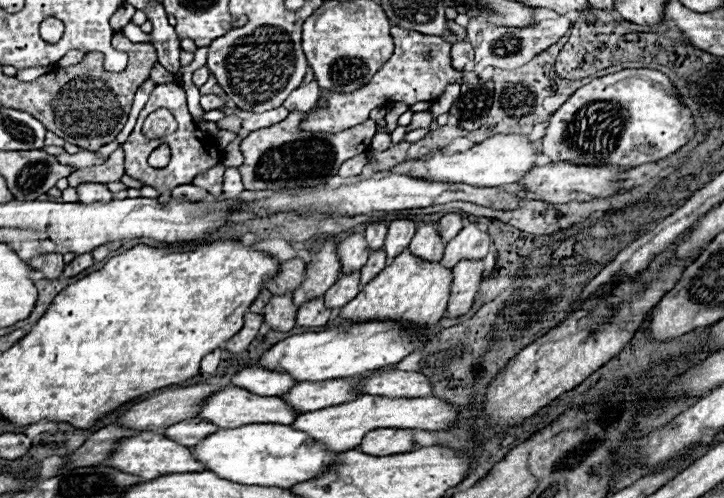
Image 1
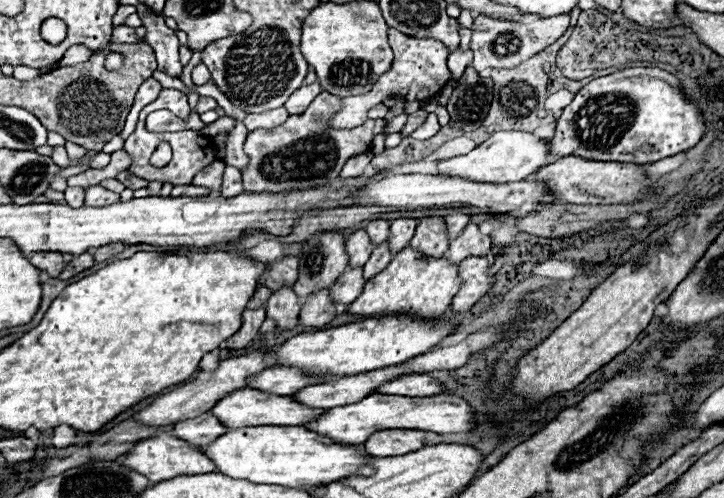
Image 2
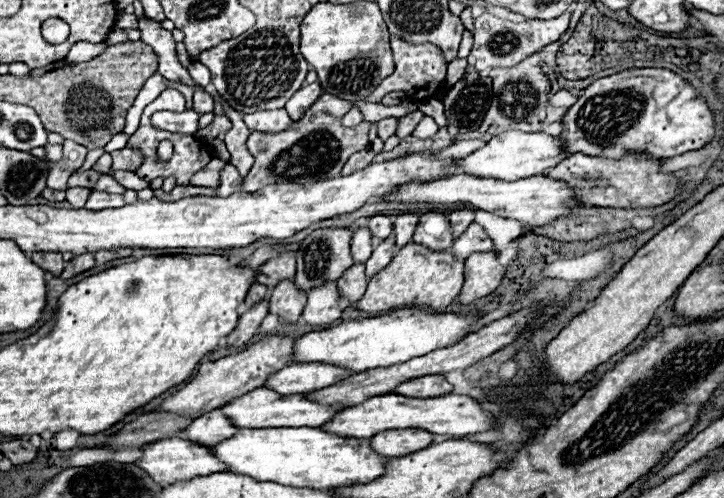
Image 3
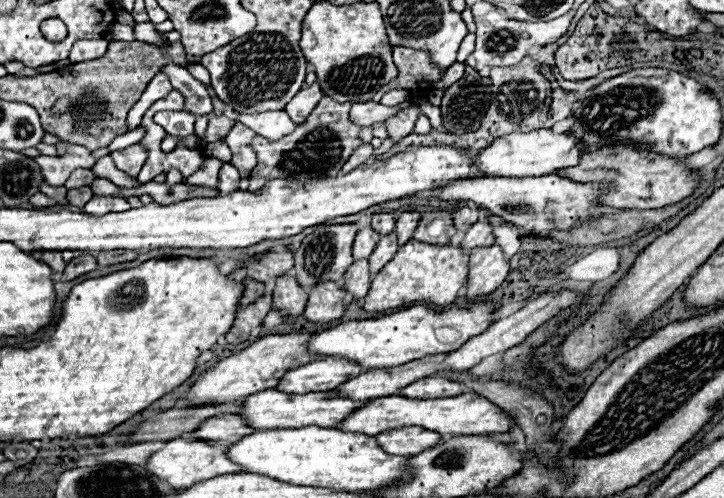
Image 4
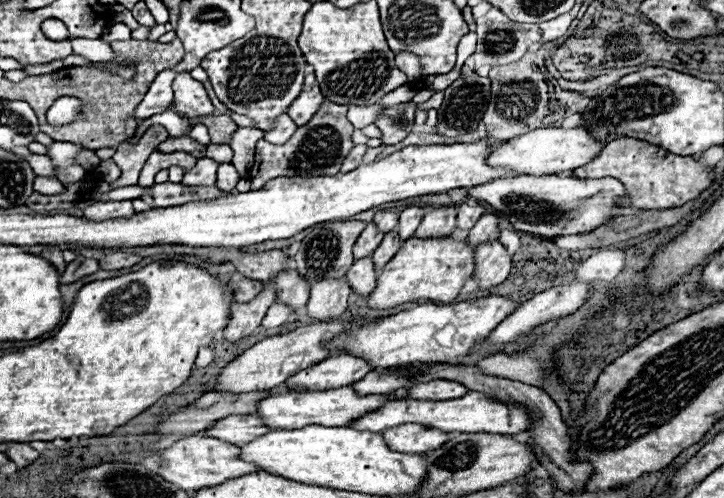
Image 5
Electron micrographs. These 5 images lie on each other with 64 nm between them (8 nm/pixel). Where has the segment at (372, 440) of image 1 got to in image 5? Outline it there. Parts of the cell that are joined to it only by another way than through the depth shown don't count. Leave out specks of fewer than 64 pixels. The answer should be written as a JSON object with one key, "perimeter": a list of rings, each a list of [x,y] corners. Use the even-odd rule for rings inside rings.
{"perimeter":[[[400,424],[400,428],[390,428],[382,436],[386,444],[398,452],[434,452],[450,440],[448,432],[420,424]]]}

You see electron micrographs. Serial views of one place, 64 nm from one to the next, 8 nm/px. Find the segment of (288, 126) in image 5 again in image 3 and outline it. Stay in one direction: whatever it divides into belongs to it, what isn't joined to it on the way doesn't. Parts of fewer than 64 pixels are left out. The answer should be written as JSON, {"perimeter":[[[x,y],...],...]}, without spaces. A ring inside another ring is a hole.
{"perimeter":[[[284,108],[280,110],[270,110],[270,112],[254,112],[254,114],[244,114],[244,122],[252,132],[268,132],[268,134],[276,134],[276,132],[284,132],[288,130],[288,126],[292,124],[290,116],[284,112]]]}

